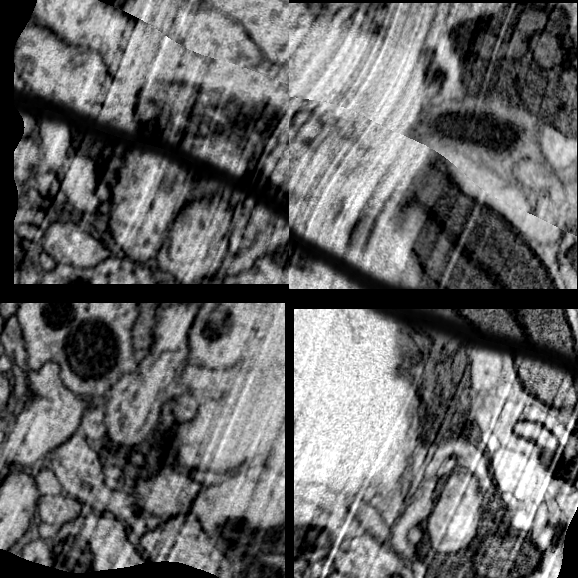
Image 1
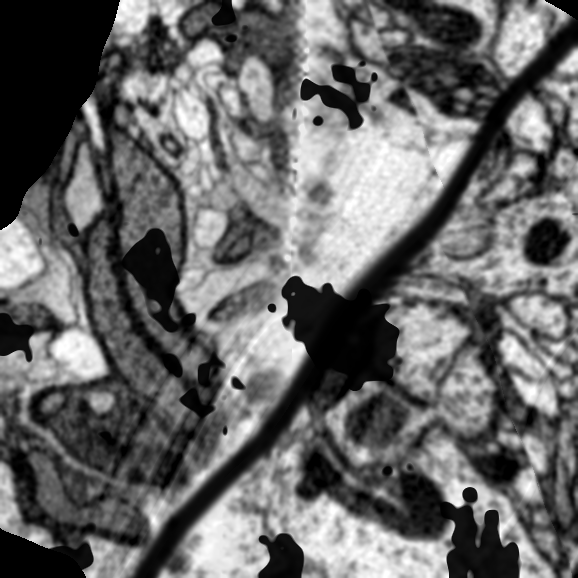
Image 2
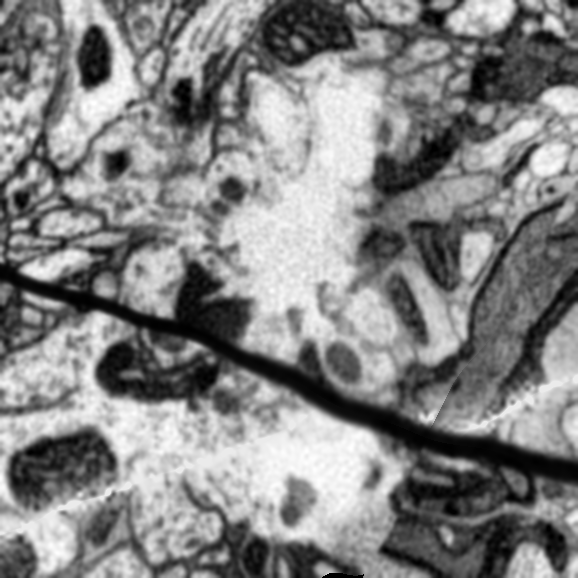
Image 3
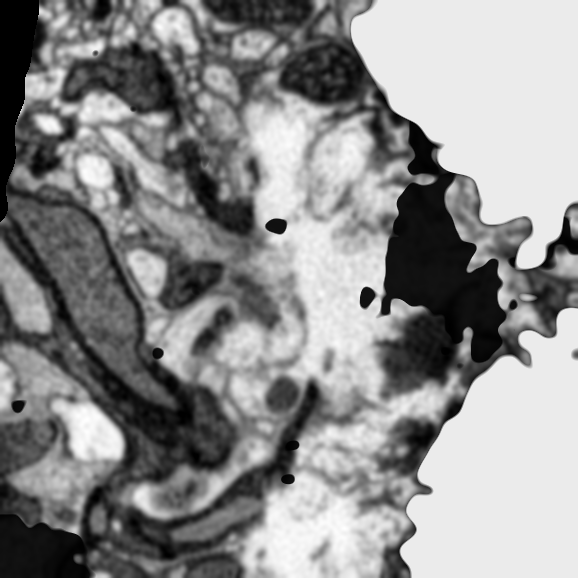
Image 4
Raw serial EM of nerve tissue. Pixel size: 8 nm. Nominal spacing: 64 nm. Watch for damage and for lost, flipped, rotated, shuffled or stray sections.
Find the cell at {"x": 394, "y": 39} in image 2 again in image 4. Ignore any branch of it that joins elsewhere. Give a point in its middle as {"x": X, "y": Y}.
{"x": 279, "y": 54}

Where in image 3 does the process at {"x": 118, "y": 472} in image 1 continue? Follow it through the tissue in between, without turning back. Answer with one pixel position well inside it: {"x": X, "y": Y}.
{"x": 179, "y": 16}

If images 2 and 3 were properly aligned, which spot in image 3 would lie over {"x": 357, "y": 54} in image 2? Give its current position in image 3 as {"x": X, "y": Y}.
{"x": 408, "y": 24}

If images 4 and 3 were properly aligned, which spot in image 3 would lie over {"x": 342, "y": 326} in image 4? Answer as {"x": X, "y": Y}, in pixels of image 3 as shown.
{"x": 278, "y": 282}

